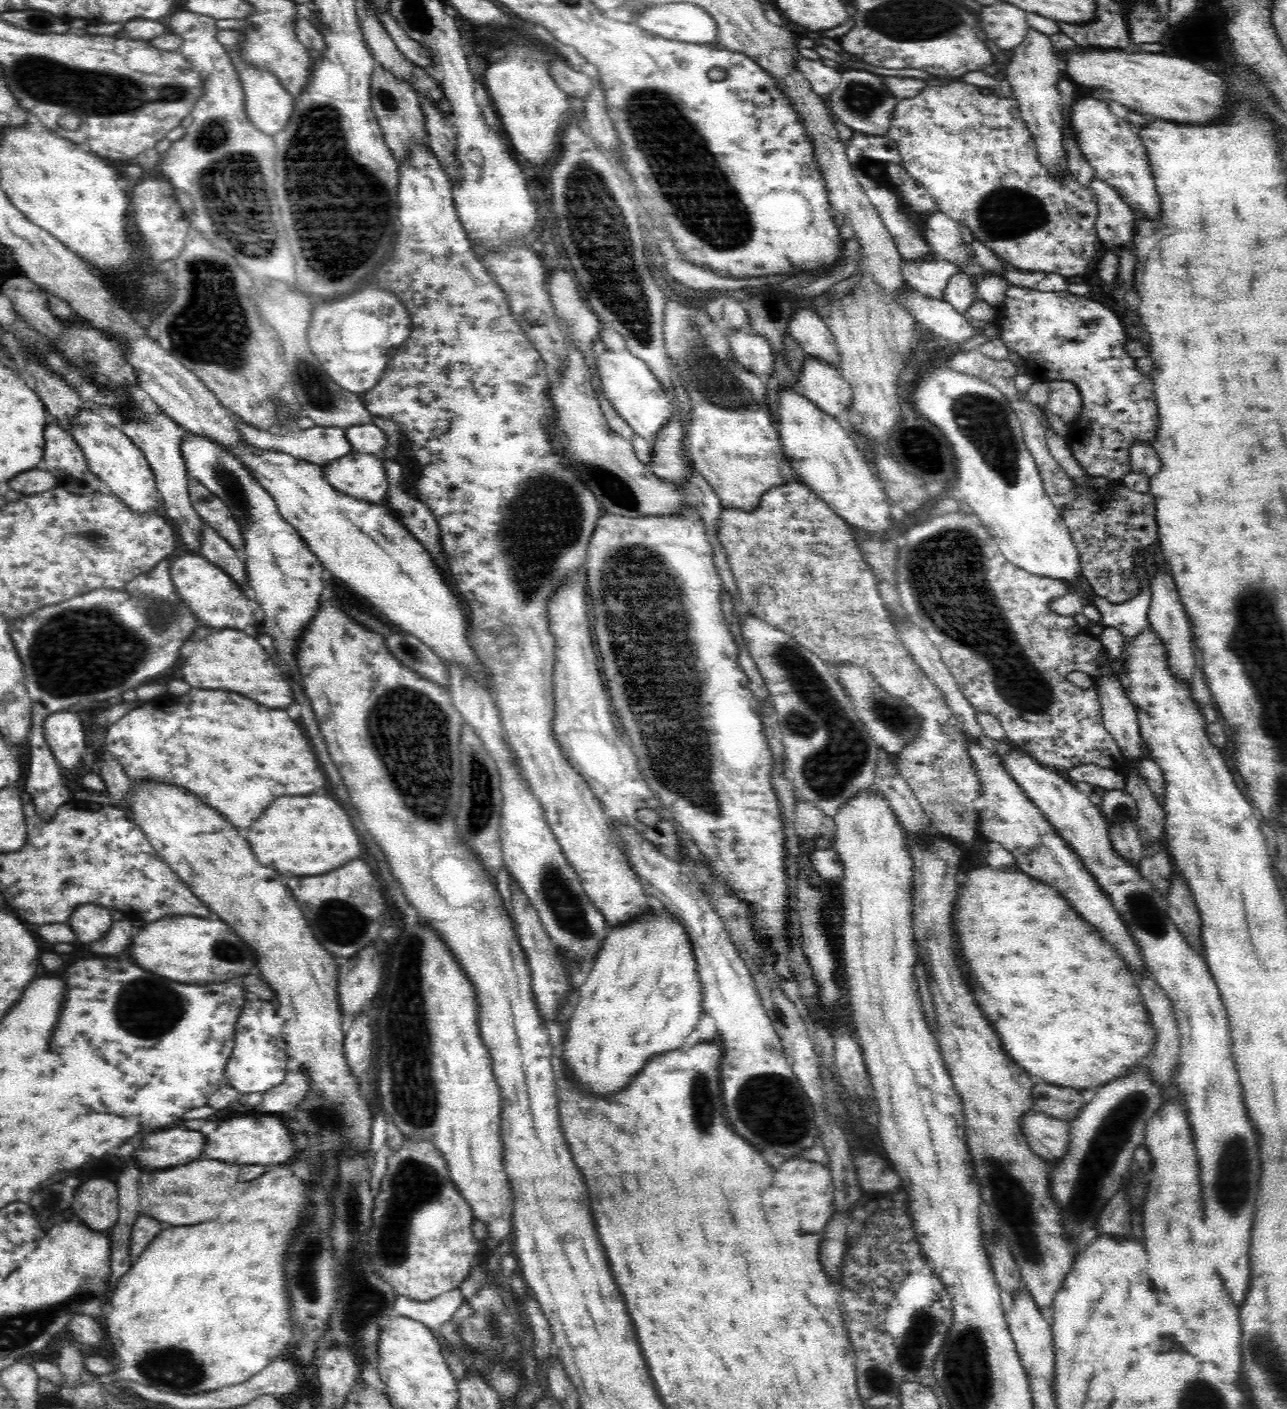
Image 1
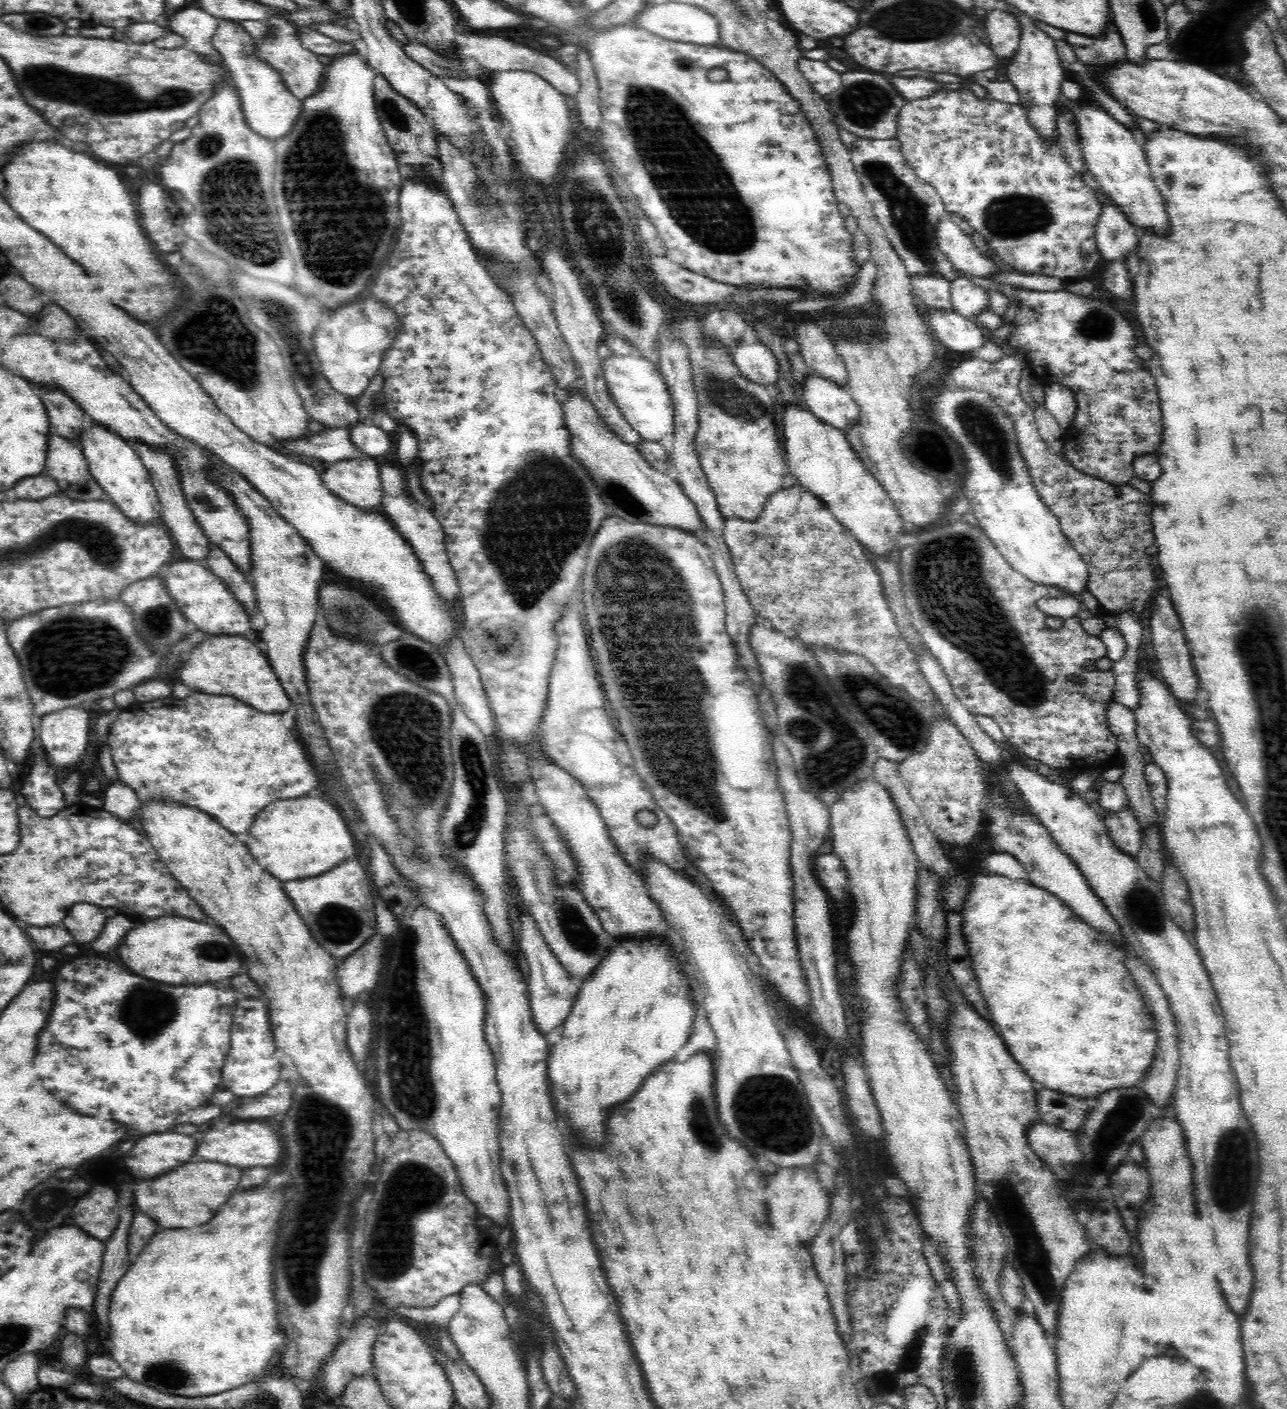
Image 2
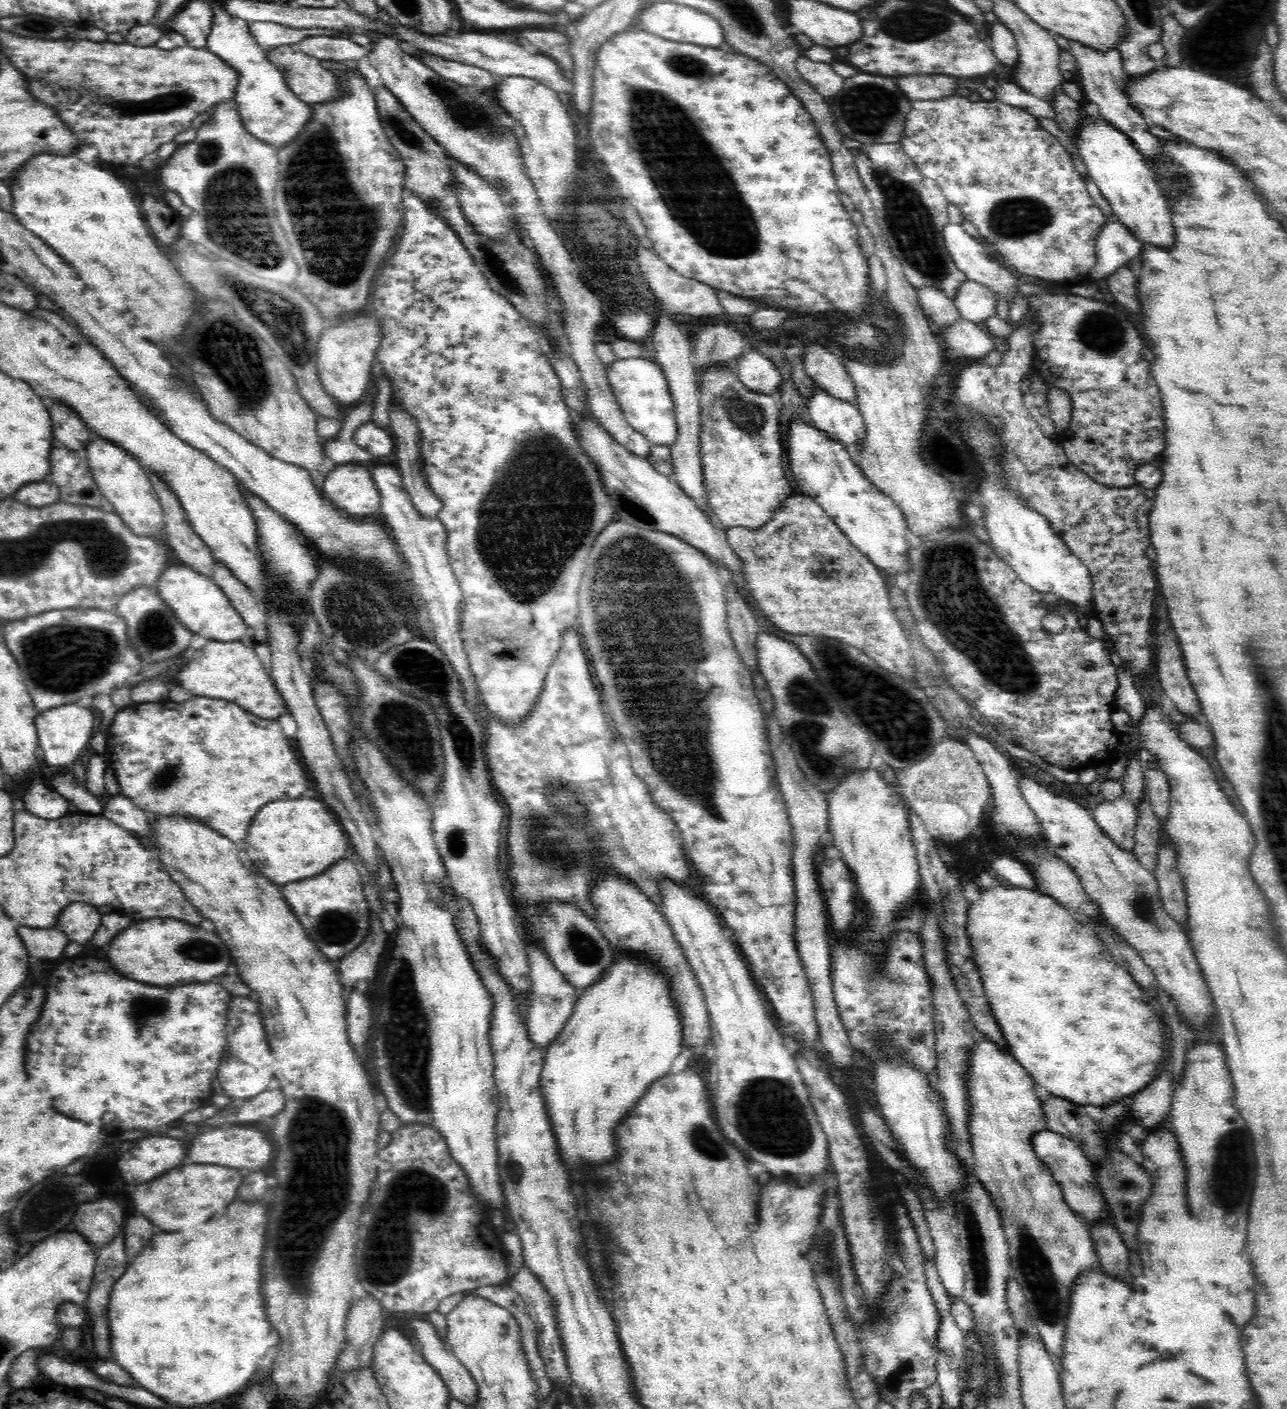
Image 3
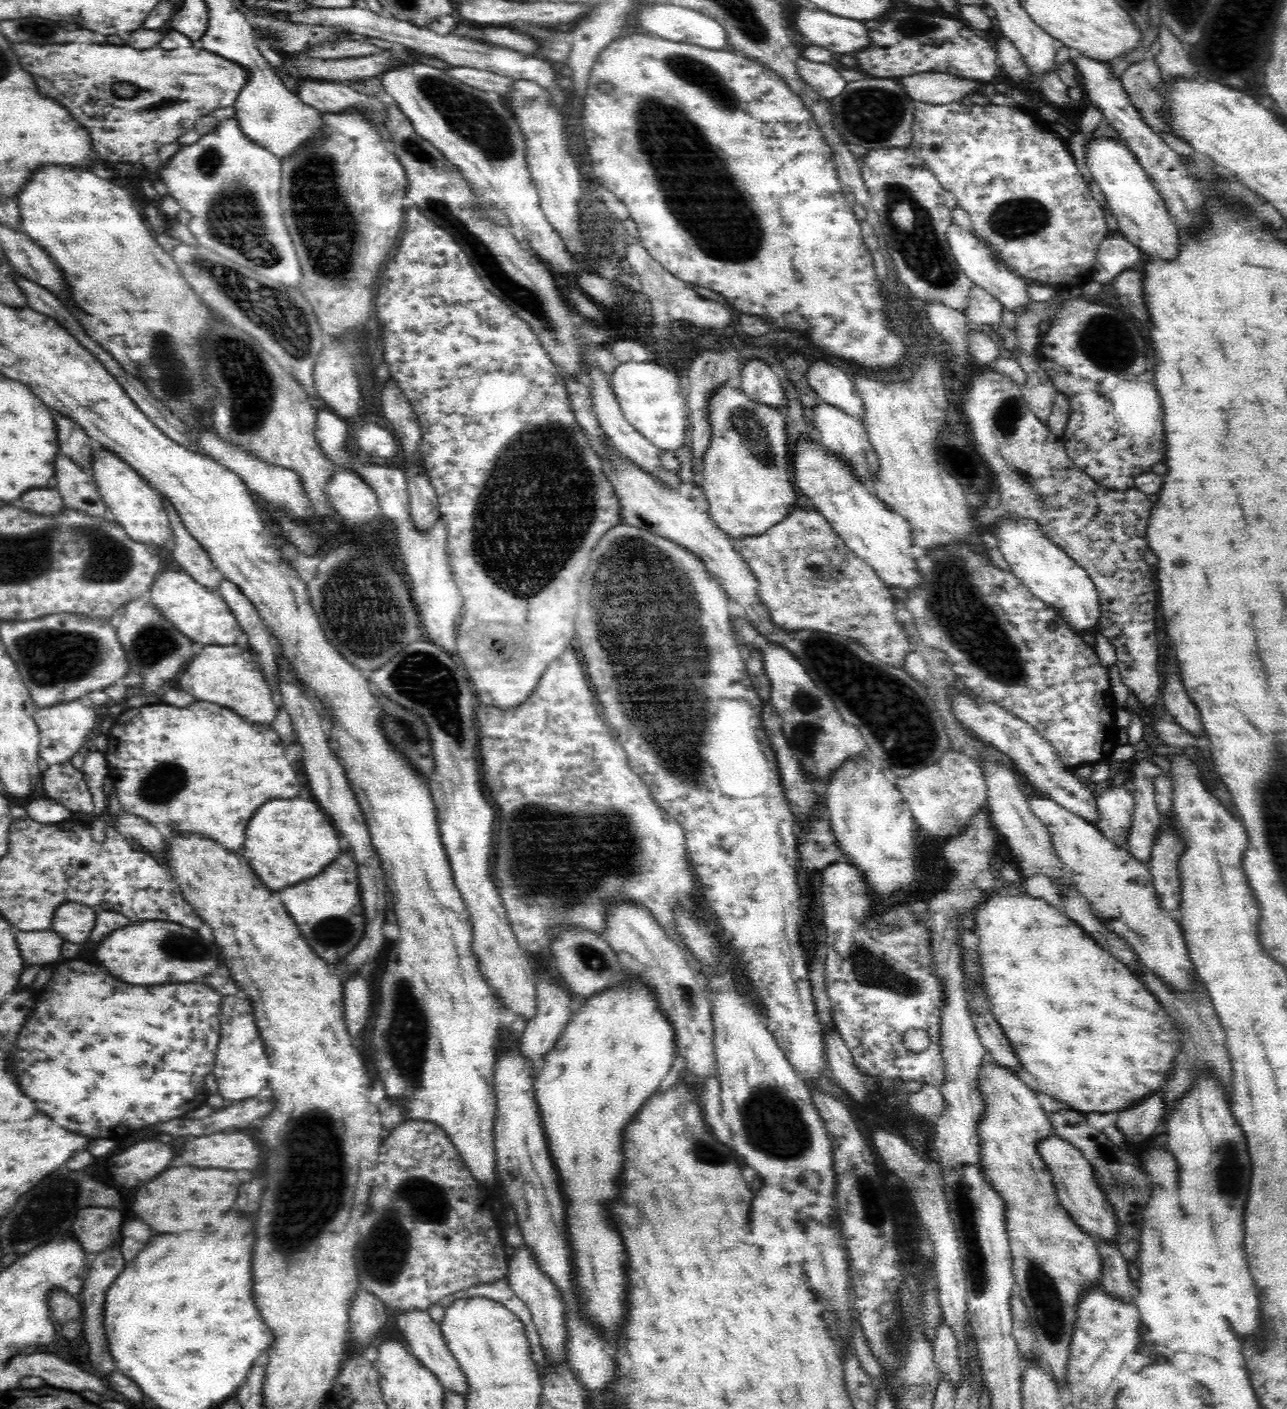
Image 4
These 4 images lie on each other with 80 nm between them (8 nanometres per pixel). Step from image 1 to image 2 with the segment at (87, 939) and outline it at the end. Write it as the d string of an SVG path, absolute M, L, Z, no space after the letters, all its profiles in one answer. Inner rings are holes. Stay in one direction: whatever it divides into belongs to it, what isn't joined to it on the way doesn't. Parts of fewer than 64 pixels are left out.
M78 903L71 906L63 927L68 928L75 944L88 944L102 934L107 921L103 908L90 903Z

